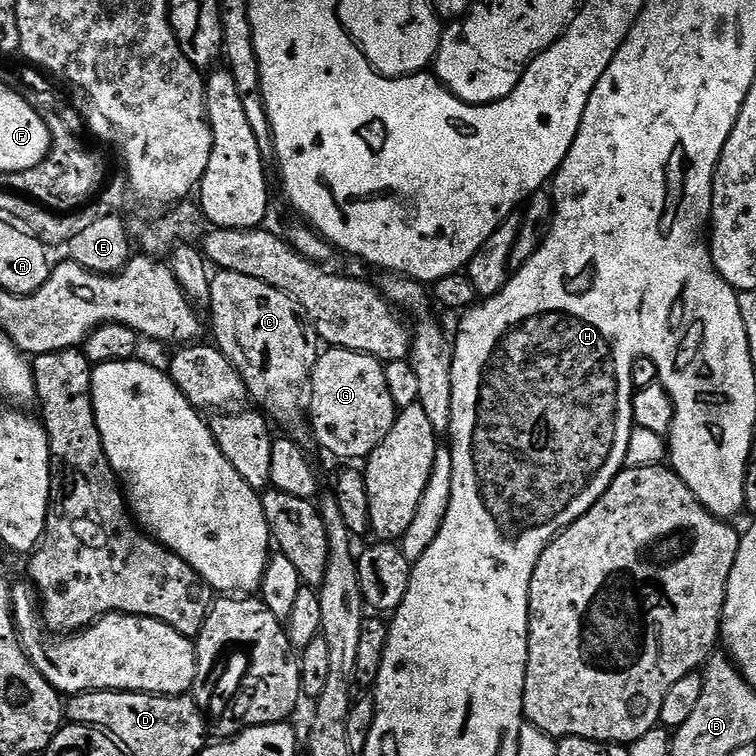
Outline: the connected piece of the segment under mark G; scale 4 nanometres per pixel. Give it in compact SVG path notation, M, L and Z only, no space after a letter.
M325 347L310 381L310 424L316 440L332 456L344 462L364 462L390 434L398 409L386 386L384 364L354 350Z

